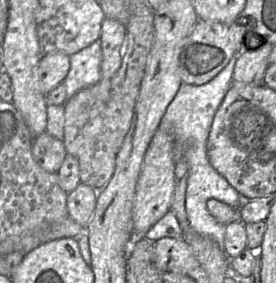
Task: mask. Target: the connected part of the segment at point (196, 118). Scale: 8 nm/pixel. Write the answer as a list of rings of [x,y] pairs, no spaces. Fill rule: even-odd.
[[[237,56],[231,58],[229,63],[223,68],[223,70],[217,74],[209,82],[202,85],[192,85],[182,83],[176,93],[174,99],[169,104],[165,114],[163,115],[159,127],[165,131],[170,131],[174,140],[174,154],[175,154],[175,166],[176,166],[176,155],[183,156],[189,165],[189,177],[186,189],[185,209],[190,227],[197,233],[207,236],[214,240],[221,249],[225,247],[225,231],[226,225],[219,223],[208,211],[207,201],[209,199],[219,200],[224,202],[231,207],[240,208],[245,199],[240,193],[232,187],[228,181],[217,172],[217,170],[210,164],[207,156],[207,139],[210,133],[211,125],[221,105],[226,93],[233,83],[233,71],[236,64]]]

